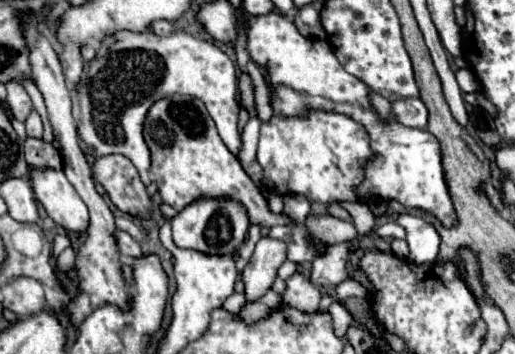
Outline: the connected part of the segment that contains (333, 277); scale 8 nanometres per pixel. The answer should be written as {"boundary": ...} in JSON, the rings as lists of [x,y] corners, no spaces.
{"boundary":[[[356,239],[338,245],[328,245],[326,251],[314,259],[314,267],[310,271],[310,283],[318,287],[336,287],[338,283],[348,279],[346,263],[356,249],[358,249]]]}

